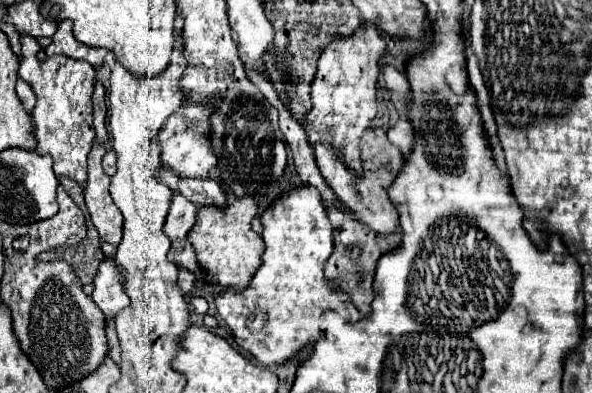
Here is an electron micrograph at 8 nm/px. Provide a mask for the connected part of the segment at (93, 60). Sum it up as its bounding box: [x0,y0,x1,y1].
[39,21,107,67]

